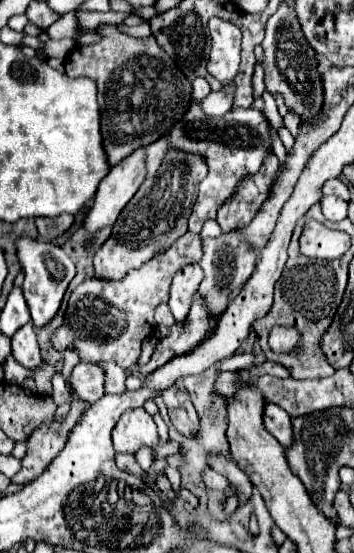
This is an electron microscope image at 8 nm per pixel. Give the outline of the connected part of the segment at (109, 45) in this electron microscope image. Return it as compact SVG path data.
M116 24L98 28L98 34L102 38L96 44L76 46L70 52L66 74L70 78L88 76L98 86L102 144L112 168L136 148L148 146L164 136L184 116L192 98L192 84L156 44L154 36L134 38L120 32Z

